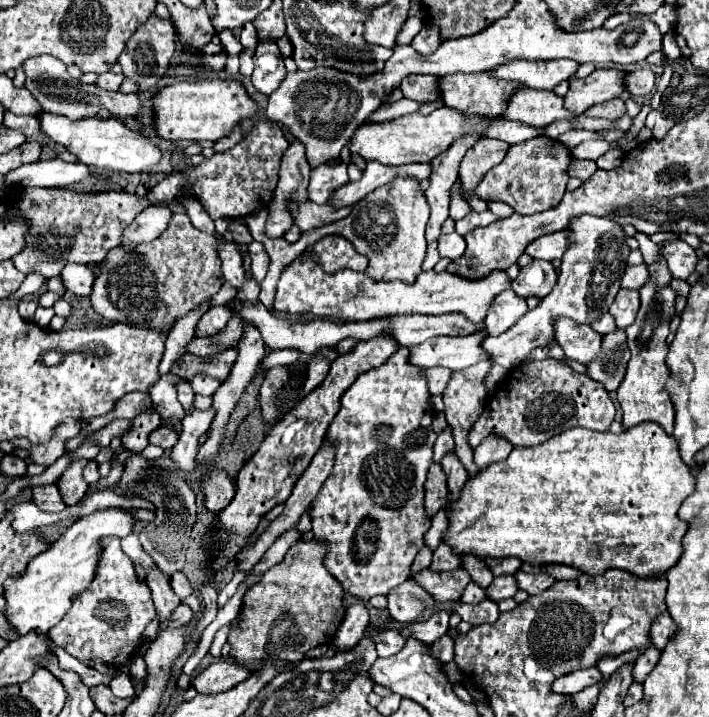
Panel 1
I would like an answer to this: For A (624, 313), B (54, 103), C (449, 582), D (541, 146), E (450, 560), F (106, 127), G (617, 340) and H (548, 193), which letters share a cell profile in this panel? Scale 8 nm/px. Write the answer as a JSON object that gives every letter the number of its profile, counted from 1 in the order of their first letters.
{"A":1,"B":2,"C":3,"D":4,"E":5,"F":6,"G":7,"H":4}

